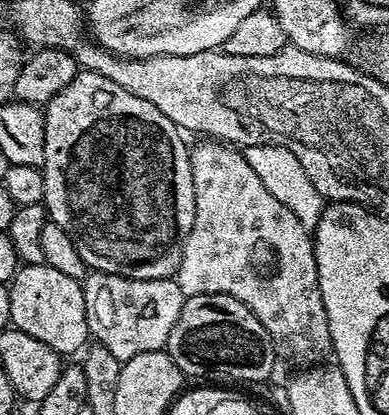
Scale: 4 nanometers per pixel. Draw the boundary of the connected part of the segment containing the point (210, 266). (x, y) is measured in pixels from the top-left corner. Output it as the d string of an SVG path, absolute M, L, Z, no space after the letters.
M224 142L204 143L208 144L200 144L197 148L193 147L190 152L192 158L192 173L194 174L196 213L194 214L194 226L190 230L190 234L184 243L182 258L180 259L180 268L176 271L174 277L182 290L182 294L185 298L197 296L198 294L230 294L234 298L238 298L238 302L245 304L246 307L256 315L258 322L262 322L262 326L266 326L270 338L279 345L281 349L289 348L289 358L292 359L294 363L300 364L296 366L323 365L325 361L327 361L324 359L326 359L327 356L329 359L330 353L332 352L332 339L330 338L330 326L326 318L326 306L322 302L322 294L318 286L316 249L309 229L304 228L302 222L298 222L296 215L288 210L286 206L282 206L282 202L278 202L278 198L274 198L274 194L270 194L270 190L266 190L266 186L262 186L262 178L258 178L258 174L254 174L250 162L246 162L243 151L235 150Z

